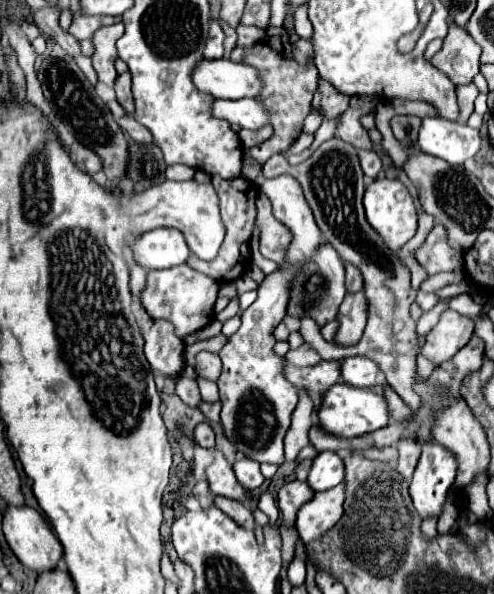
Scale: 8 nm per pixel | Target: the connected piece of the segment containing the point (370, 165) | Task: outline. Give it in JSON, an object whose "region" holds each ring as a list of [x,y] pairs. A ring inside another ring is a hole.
{"region":[[[359,150],[359,162],[361,162],[363,174],[369,176],[369,178],[377,178],[377,174],[383,168],[381,158],[375,152],[371,152],[371,150]]]}

